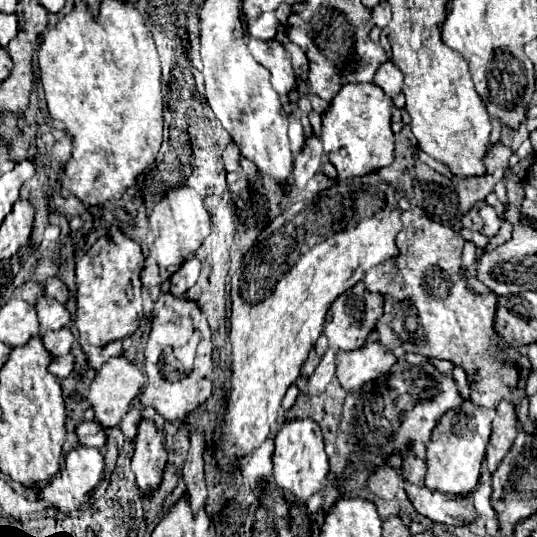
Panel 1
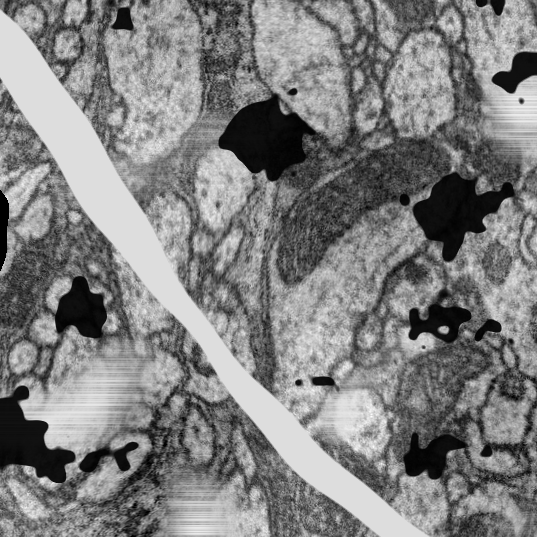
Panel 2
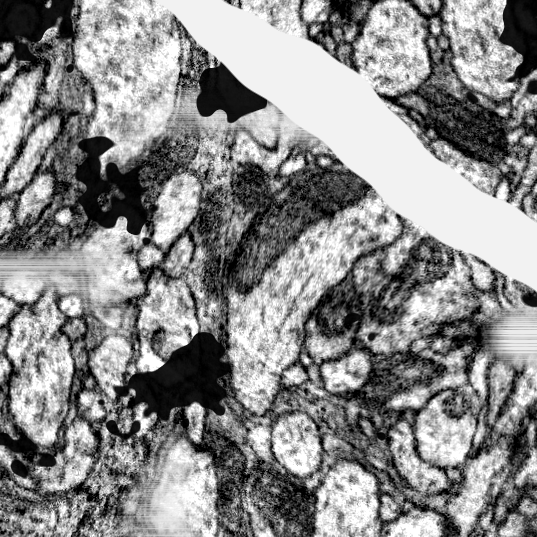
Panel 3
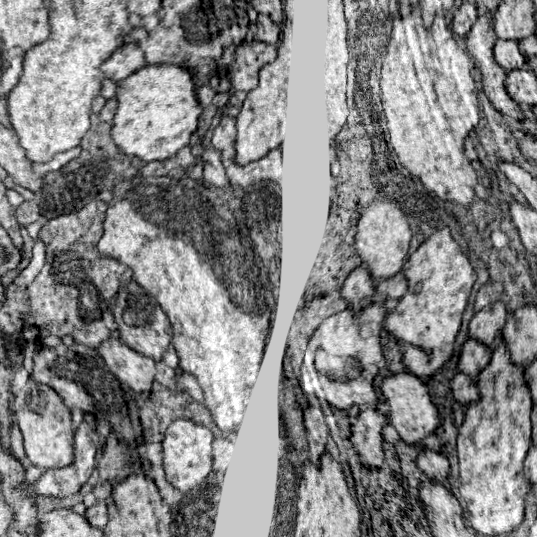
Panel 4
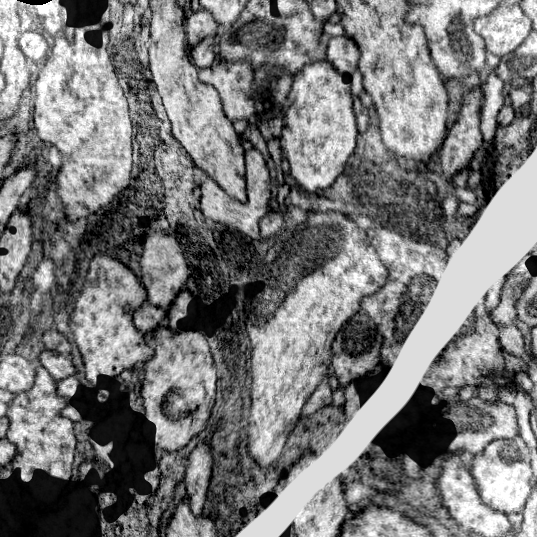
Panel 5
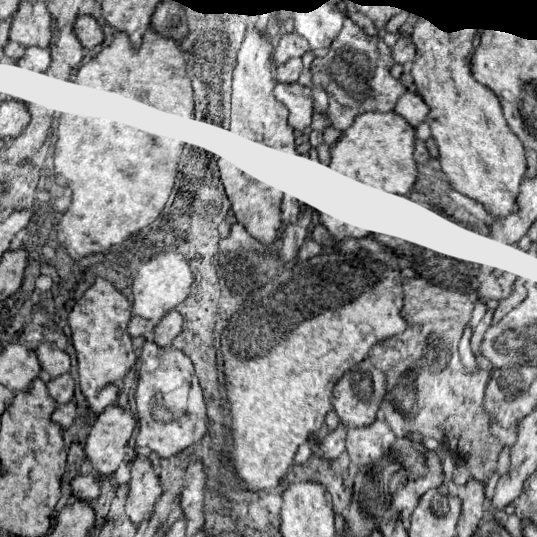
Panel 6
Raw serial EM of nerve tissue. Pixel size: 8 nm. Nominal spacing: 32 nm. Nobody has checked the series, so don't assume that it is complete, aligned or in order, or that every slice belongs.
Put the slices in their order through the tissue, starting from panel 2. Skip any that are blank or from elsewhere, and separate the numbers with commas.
2, 1, 6, 4, 3, 5

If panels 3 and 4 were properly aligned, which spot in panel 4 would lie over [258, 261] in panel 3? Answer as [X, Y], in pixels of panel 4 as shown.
[238, 284]

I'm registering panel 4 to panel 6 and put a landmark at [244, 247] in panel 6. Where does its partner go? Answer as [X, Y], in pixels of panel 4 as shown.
[262, 173]

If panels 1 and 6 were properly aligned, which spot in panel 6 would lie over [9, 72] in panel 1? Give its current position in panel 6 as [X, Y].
[23, 129]

